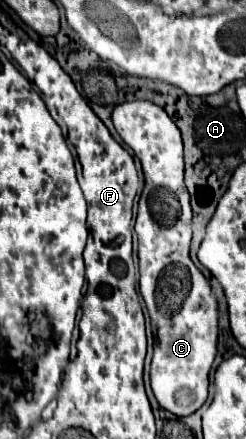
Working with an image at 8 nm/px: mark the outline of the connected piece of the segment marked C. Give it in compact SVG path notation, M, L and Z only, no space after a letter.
M148 100L118 104L112 112L112 122L118 136L134 150L136 158L140 158L146 178L134 228L138 234L140 260L138 288L154 332L150 386L160 408L174 416L188 416L208 398L208 372L218 342L218 308L208 280L188 256L192 208L190 194L184 186L180 130L160 106Z

